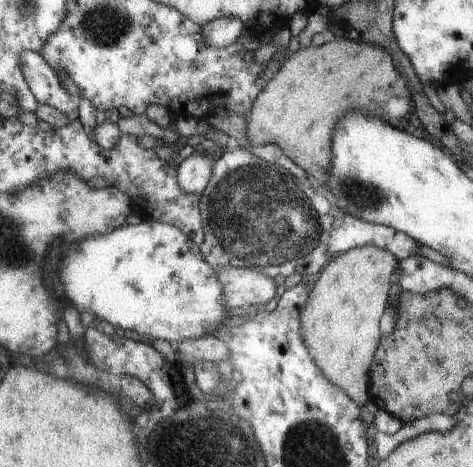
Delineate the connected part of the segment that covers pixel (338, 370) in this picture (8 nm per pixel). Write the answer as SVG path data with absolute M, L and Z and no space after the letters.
M374 244L339 253L320 270L300 314L303 340L311 358L327 380L343 389L357 406L370 398L369 370L381 340L378 324L389 294L389 274L395 266L397 257Z

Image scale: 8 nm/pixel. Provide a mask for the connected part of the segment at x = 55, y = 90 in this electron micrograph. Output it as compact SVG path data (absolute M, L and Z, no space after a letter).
M22 51L19 62L31 94L39 104L52 106L63 112L69 120L77 119L79 96L67 94L60 85L56 72L39 53Z

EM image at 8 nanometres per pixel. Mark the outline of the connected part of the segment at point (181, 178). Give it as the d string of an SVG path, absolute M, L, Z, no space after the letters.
M194 151L176 168L179 188L186 193L200 195L209 180L214 160L201 151Z

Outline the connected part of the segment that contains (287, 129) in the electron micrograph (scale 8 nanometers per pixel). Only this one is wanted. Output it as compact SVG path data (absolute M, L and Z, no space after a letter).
M337 36L327 37L325 42L320 45L308 45L304 48L298 48L295 52L290 54L285 61L282 62L281 66L275 70L275 73L272 75L268 85L258 94L255 98L254 105L250 108L250 111L247 114L246 118L246 137L249 140L251 146L262 146L265 144L277 144L279 148L283 148L283 152L287 154L287 158L291 162L295 162L297 166L301 166L305 172L313 172L313 170L323 170L329 166L329 148L331 148L331 130L333 130L333 124L337 122L337 118L343 116L343 112L347 111L361 111L366 115L373 115L374 117L379 117L385 122L390 123L390 120L387 119L387 116L383 114L383 106L389 102L389 98L403 98L407 92L405 88L405 79L399 74L399 70L395 67L393 58L389 51L386 51L383 47L371 44L371 43L362 43L350 41L349 39L344 39Z

